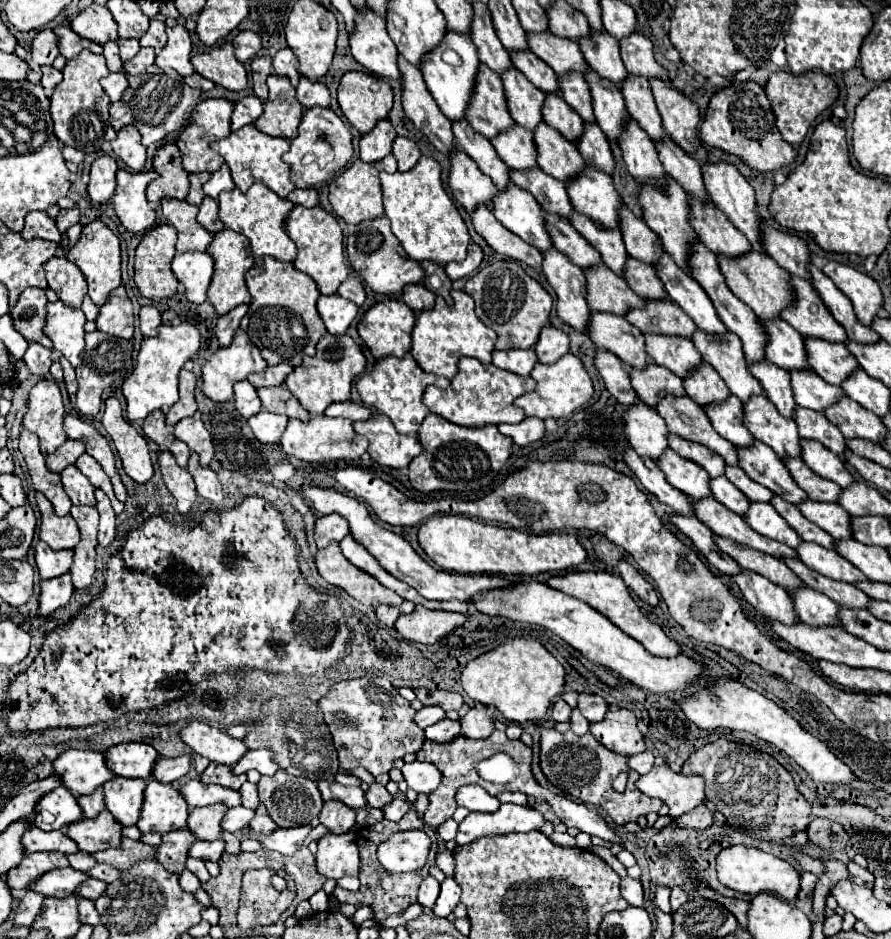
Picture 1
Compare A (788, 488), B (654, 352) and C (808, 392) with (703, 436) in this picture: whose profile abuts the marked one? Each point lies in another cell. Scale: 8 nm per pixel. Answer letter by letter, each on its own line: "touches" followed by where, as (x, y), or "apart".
A: touches (736, 456)
B: apart
C: apart

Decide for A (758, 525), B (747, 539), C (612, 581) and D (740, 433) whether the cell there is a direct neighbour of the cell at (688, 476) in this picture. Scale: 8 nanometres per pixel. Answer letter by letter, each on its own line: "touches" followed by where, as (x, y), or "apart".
A: apart
B: touches (700, 498)
C: apart
D: apart

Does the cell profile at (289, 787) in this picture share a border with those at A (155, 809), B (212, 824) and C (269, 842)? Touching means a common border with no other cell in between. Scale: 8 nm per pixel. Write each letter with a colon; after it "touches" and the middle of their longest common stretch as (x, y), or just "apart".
A: apart
B: apart
C: touches (293, 827)

